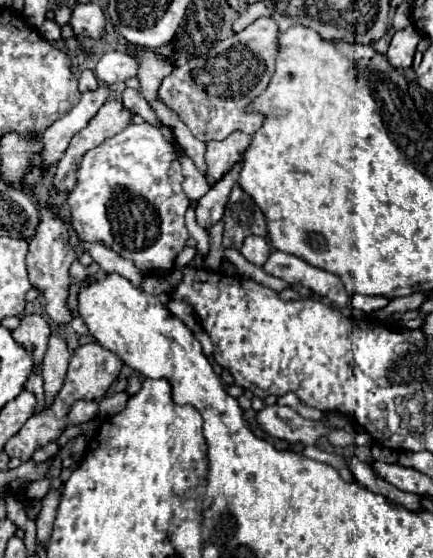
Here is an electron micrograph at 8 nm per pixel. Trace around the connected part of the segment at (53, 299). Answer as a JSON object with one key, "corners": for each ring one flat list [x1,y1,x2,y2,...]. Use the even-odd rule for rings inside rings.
{"corners":[[40,209,42,215,42,223,38,225,38,235,30,241,30,251,28,251,28,275,30,275,30,283,44,295,46,299,46,313,50,315,50,319,54,323,70,323,72,321,72,313,68,307,68,295,70,295,70,287,72,287,72,277,70,277,70,265,76,259,76,251,70,245,70,235,68,235,68,227,64,221,58,221,58,217,54,213,50,213,48,209]]}

